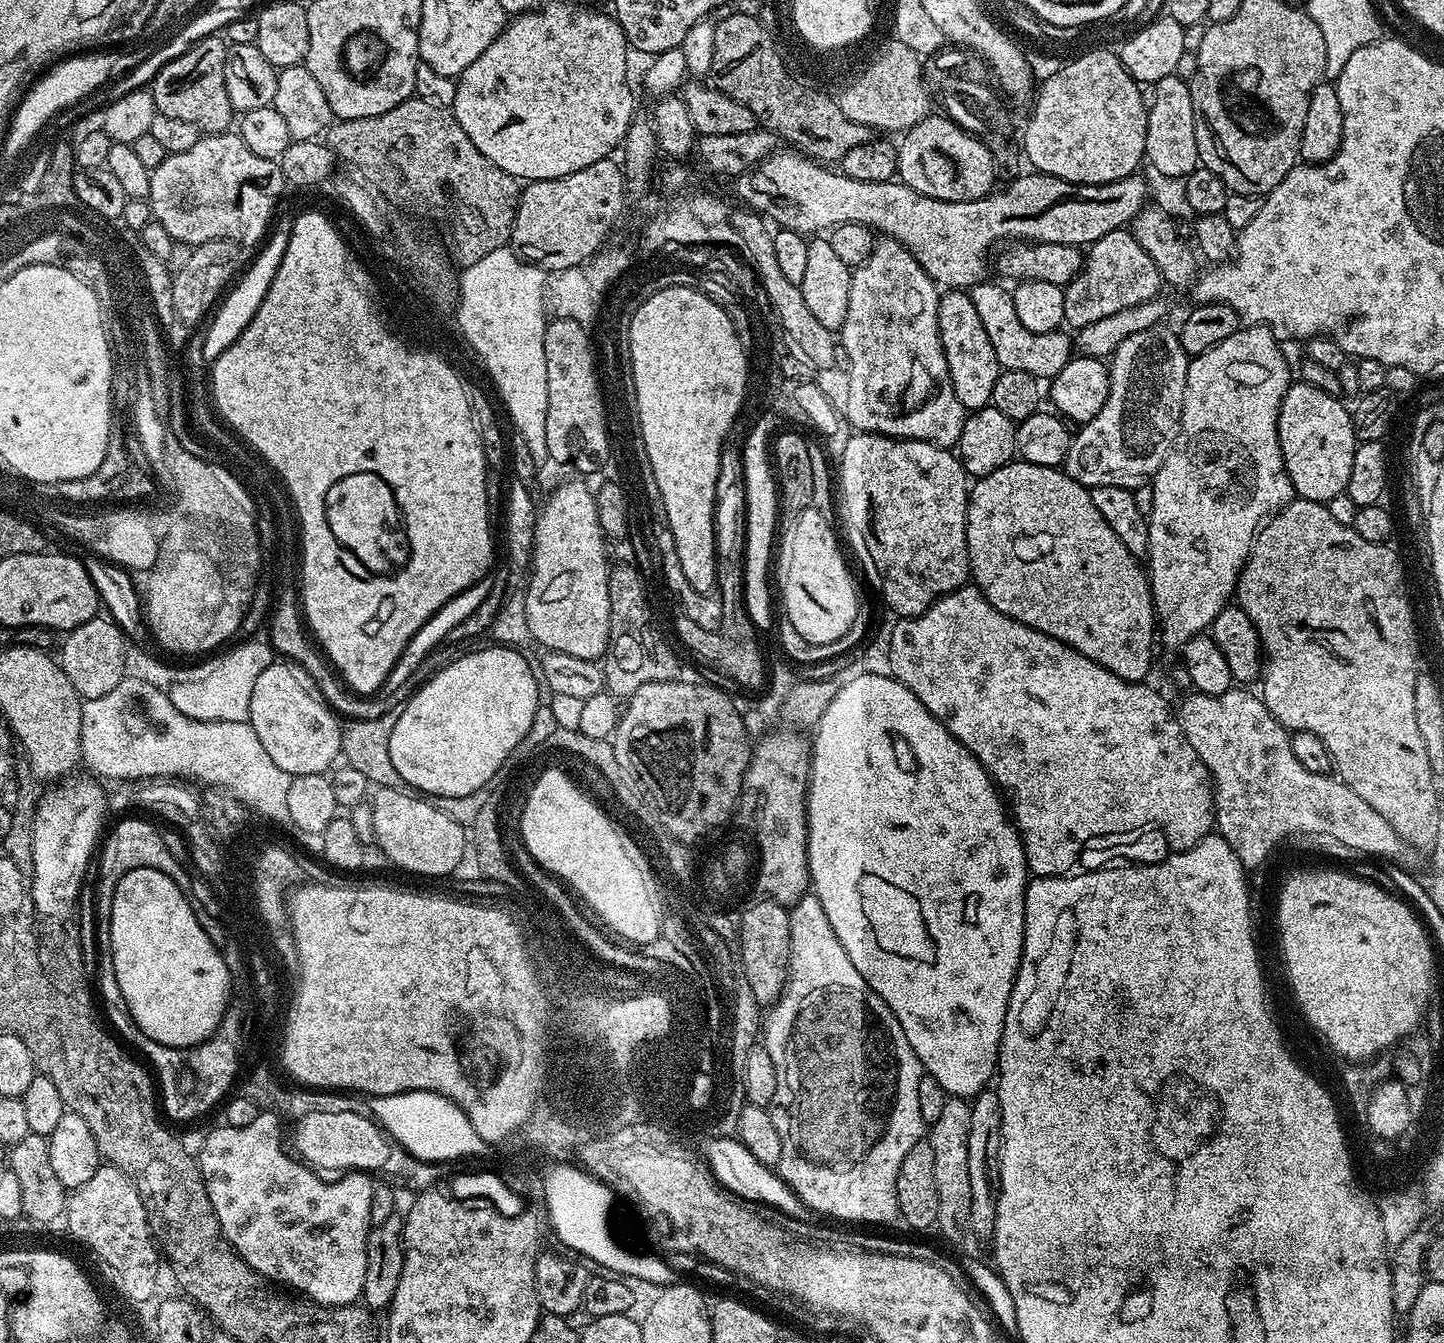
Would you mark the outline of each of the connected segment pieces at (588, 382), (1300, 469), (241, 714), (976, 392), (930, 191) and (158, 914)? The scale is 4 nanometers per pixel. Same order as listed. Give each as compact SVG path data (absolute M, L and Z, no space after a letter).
M563 317L552 319L544 329L546 350L546 450L548 460L569 464L573 473L596 472L613 455L607 440L607 424L601 420L599 396L592 376L591 356L584 333Z
M1289 383L1278 414L1278 438L1282 458L1292 479L1292 491L1301 500L1326 502L1346 491L1358 443L1353 413L1340 396L1326 394L1318 386Z
M267 639L244 640L241 644L235 644L224 650L229 652L221 651L201 659L204 660L201 664L181 667L184 680L172 682L166 688L170 702L174 702L176 709L186 718L194 718L207 724L247 721L254 686L262 670L274 663L274 649Z
M948 290L941 295L938 302L938 330L958 402L962 402L965 410L989 407L994 382L998 382L1002 369L967 291Z
M929 114L925 120L918 122L899 137L896 150L896 170L899 183L910 186L910 190L918 190L918 194L926 194L930 198L946 202L970 202L987 196L997 187L994 152L983 141L976 144L971 133L960 128L947 115L939 115Z
M144 868L130 870L120 879L114 890L110 938L118 990L122 998L126 998L134 1022L146 1038L154 1038L154 1042L162 1042L162 1046L195 1048L216 1034L216 1027L232 1000L234 979L227 970L223 951L216 947L216 941L208 937L206 930L202 930L190 902L170 877L156 868Z

